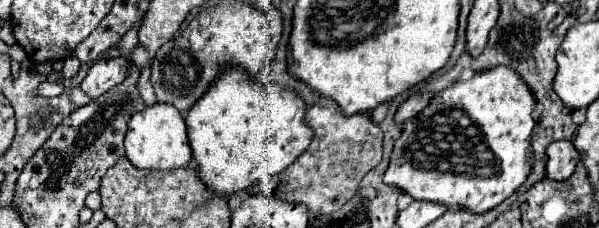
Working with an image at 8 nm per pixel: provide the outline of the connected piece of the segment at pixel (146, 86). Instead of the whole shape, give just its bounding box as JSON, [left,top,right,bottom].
[139,69,157,105]

